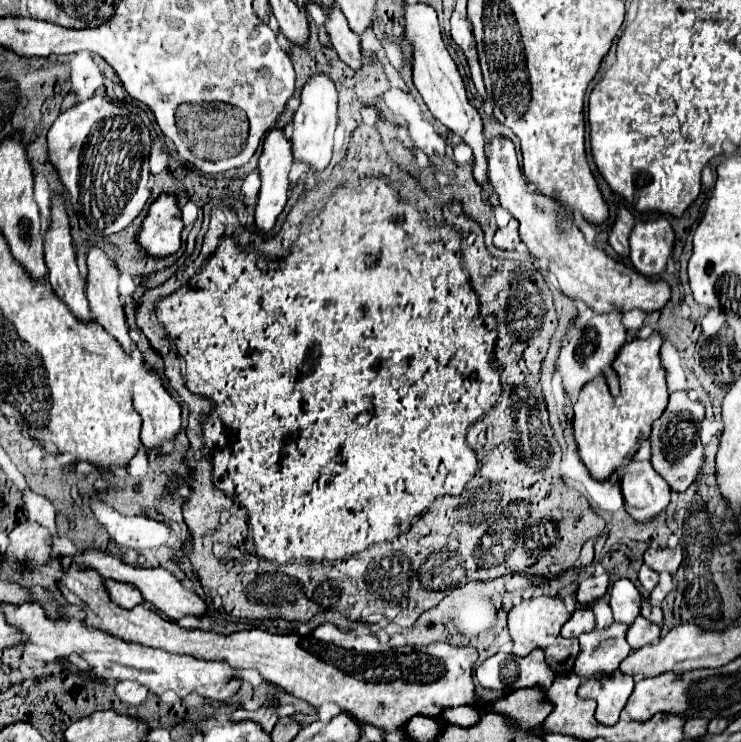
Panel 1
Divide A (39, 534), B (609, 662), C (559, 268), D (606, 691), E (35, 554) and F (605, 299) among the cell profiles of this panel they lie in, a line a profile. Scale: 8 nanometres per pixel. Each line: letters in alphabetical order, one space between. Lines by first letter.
A E
B
C F
D

